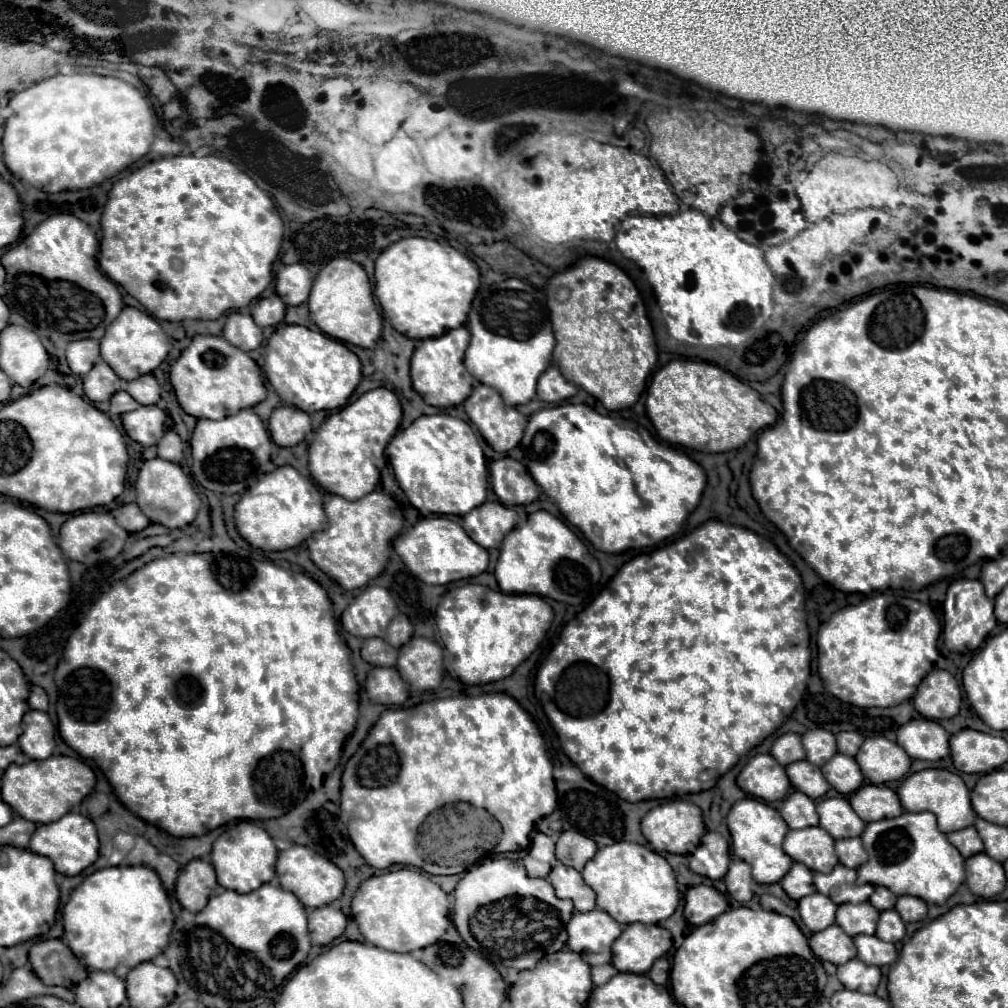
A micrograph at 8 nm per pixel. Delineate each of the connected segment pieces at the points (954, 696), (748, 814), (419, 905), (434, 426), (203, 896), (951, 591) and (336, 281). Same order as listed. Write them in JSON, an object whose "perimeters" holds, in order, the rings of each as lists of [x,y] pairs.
{"perimeters":[[[[934,669],[922,679],[912,705],[922,717],[942,721],[958,713],[960,701],[962,693],[956,679],[944,669]]],[[[746,797],[732,805],[732,853],[752,867],[752,877],[756,883],[778,883],[792,867],[792,859],[782,849],[786,833],[788,825],[780,813],[766,803]]],[[[412,869],[370,877],[362,881],[352,899],[352,917],[364,939],[380,949],[396,953],[410,953],[436,943],[450,925],[448,913],[448,895],[428,877]]],[[[448,413],[422,415],[410,427],[398,431],[392,437],[392,441],[386,447],[386,457],[390,459],[396,481],[400,483],[402,491],[418,511],[426,509],[436,515],[466,515],[486,501],[486,487],[488,487],[486,459],[472,427],[462,419],[450,417]]],[[[194,859],[180,871],[176,879],[176,899],[184,909],[192,913],[202,911],[216,885],[214,867],[208,861]]],[[[970,579],[954,581],[947,590],[942,607],[944,624],[941,637],[952,652],[968,653],[978,649],[988,637],[988,633],[996,627],[994,601],[986,597],[984,585],[980,581],[970,581]]],[[[332,259],[314,279],[308,297],[310,317],[322,329],[322,333],[332,339],[358,345],[364,349],[374,349],[382,333],[382,315],[376,309],[372,285],[366,271],[350,259]]]]}

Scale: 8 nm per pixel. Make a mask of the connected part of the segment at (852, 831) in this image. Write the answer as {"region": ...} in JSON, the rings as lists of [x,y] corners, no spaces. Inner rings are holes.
{"region":[[[844,797],[822,799],[816,805],[820,815],[820,827],[832,835],[832,839],[846,839],[858,837],[866,823],[852,811],[850,803]]]}

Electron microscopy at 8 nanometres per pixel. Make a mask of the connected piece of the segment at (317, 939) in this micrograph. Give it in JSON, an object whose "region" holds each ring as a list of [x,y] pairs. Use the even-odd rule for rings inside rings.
{"region":[[[332,905],[312,909],[308,913],[308,927],[310,927],[312,945],[330,945],[336,937],[344,933],[346,915]]]}

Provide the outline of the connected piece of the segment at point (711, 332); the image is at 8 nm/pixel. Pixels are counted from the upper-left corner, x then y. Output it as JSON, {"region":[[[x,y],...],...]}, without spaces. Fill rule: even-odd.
{"region":[[[686,209],[676,215],[664,217],[630,215],[616,227],[614,243],[624,257],[634,261],[646,273],[646,279],[654,289],[656,301],[666,321],[668,333],[680,343],[702,347],[736,347],[750,339],[772,315],[774,275],[764,259],[764,251],[742,241],[716,217],[708,217],[696,209]]]}

